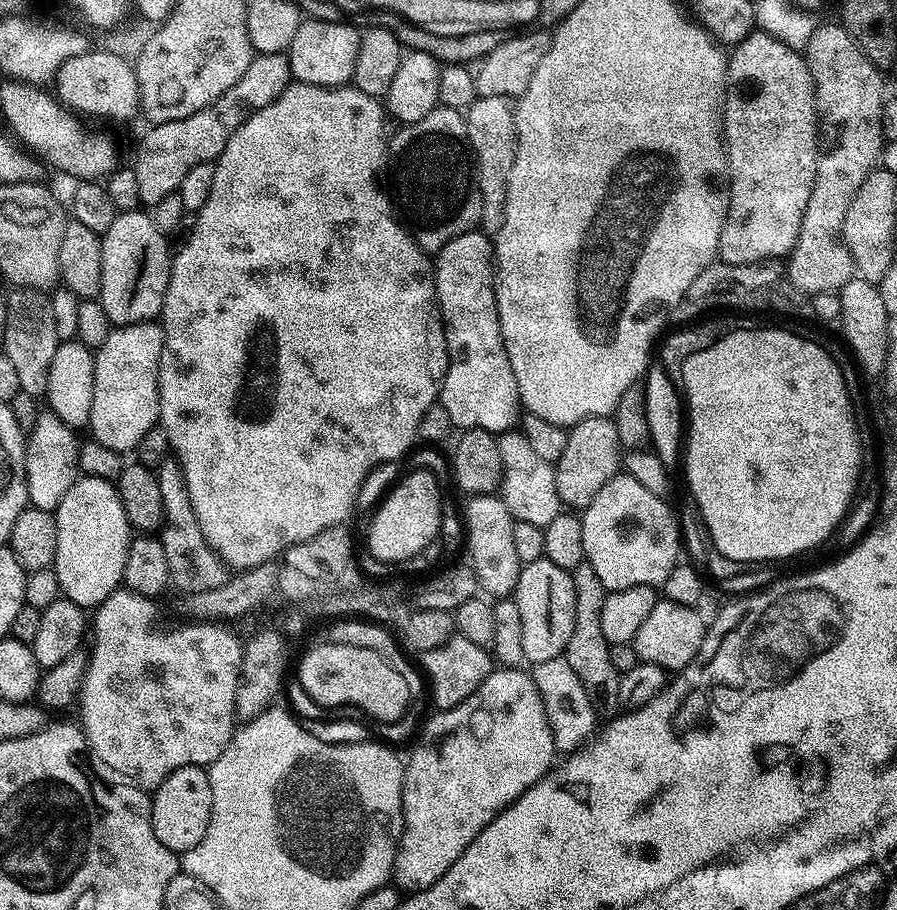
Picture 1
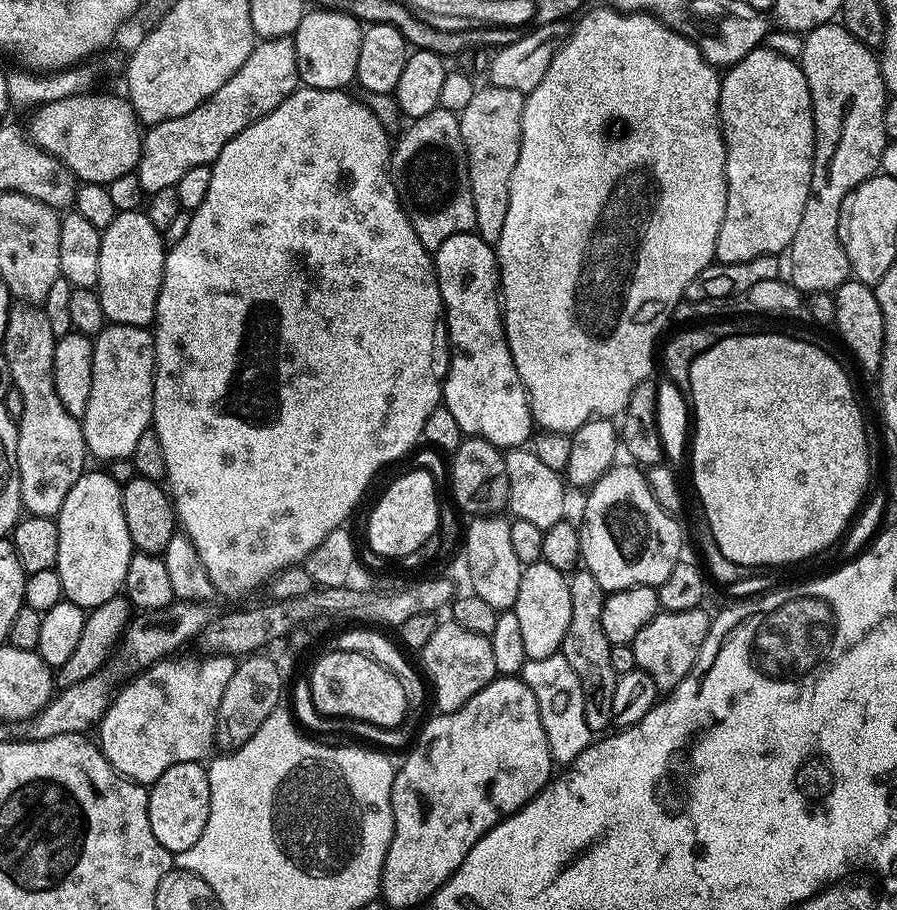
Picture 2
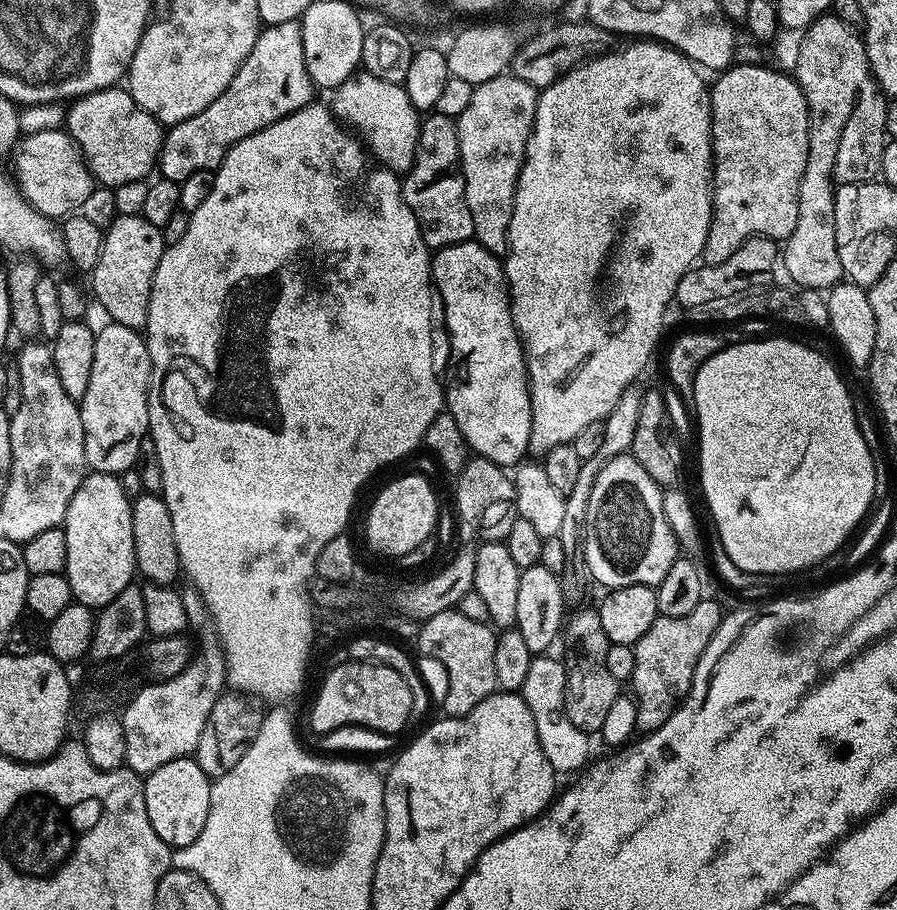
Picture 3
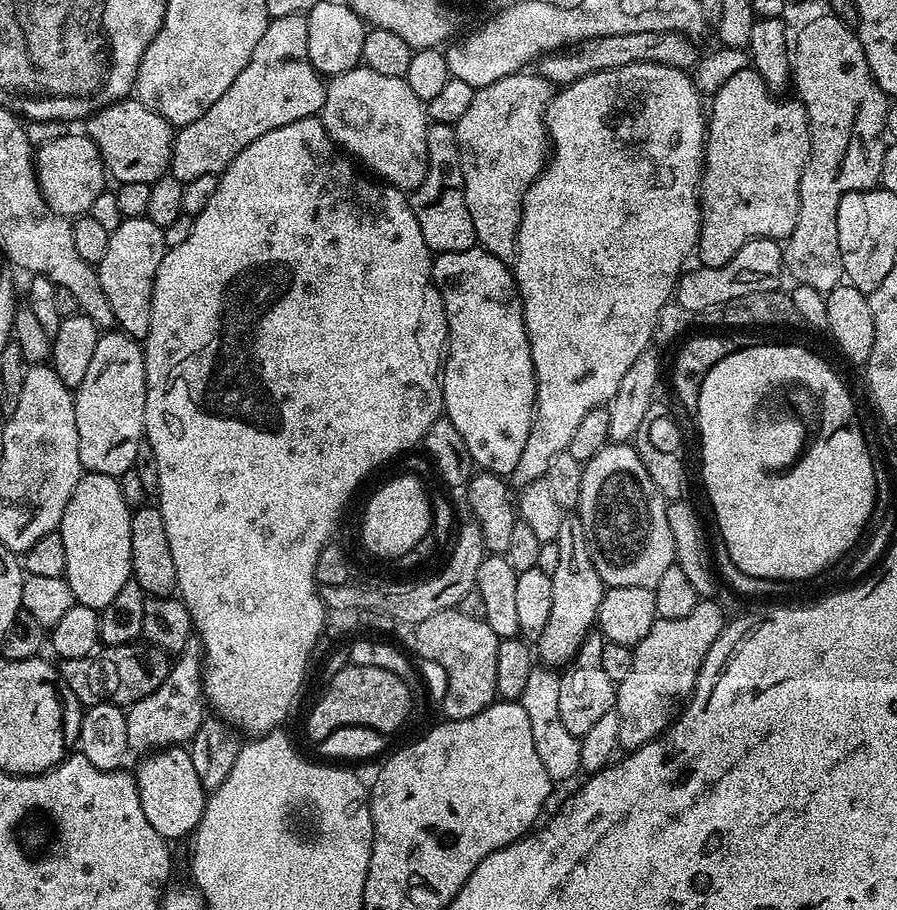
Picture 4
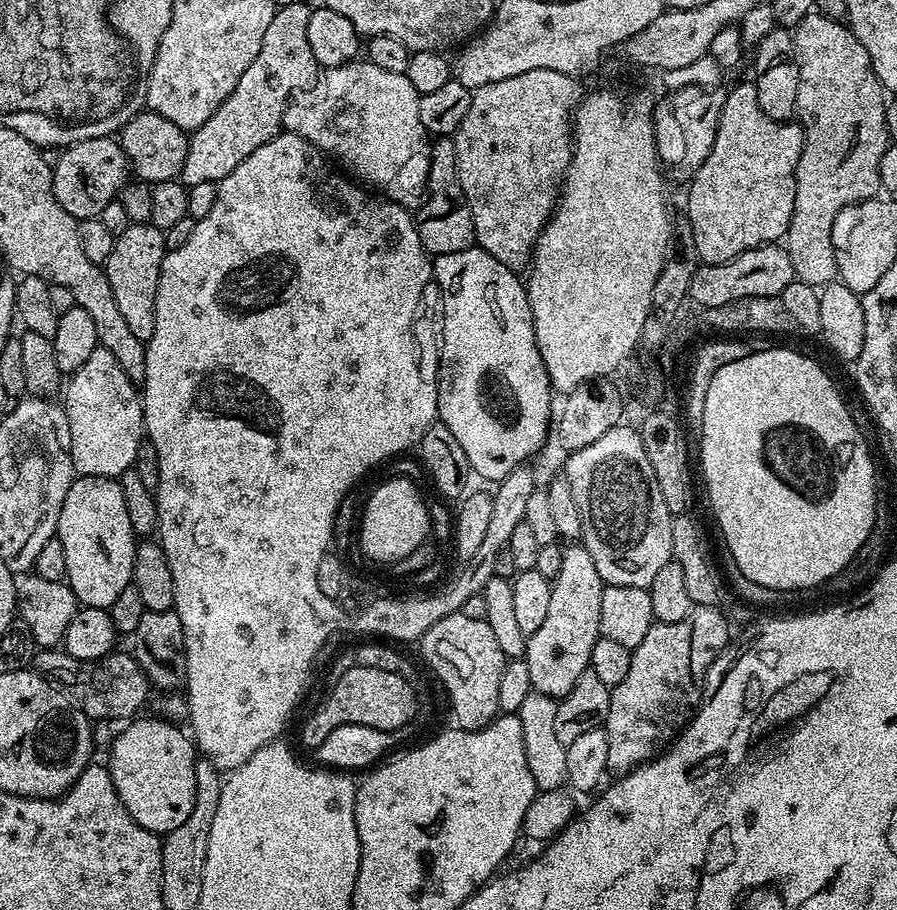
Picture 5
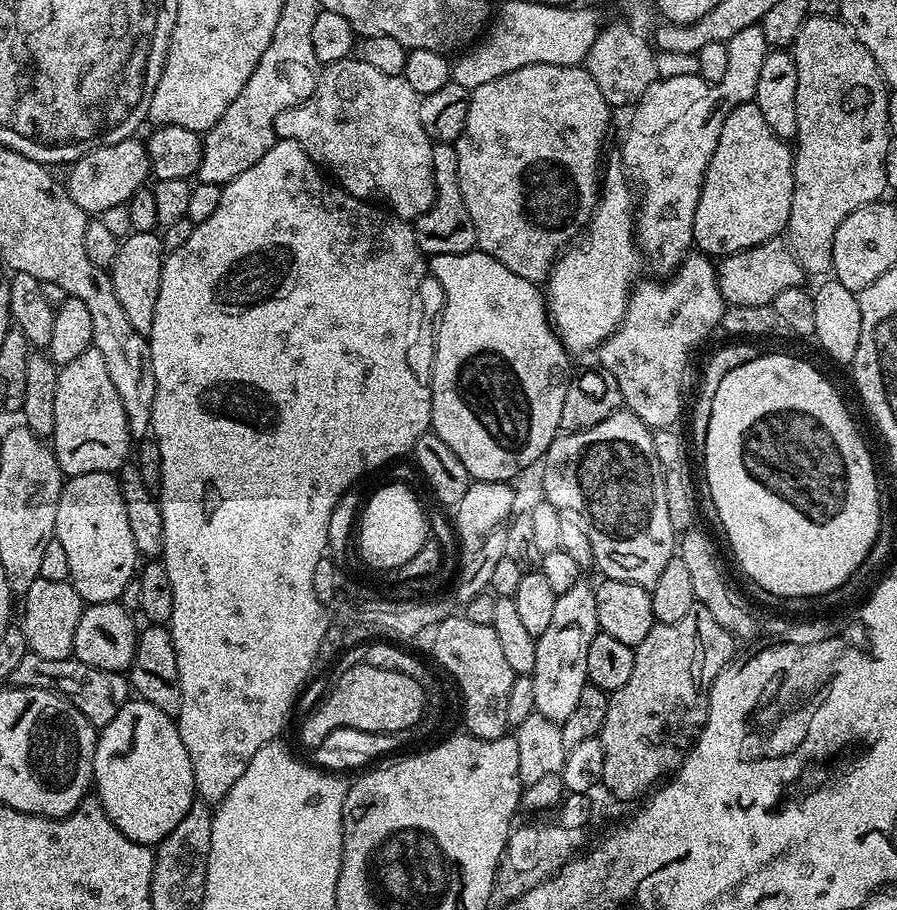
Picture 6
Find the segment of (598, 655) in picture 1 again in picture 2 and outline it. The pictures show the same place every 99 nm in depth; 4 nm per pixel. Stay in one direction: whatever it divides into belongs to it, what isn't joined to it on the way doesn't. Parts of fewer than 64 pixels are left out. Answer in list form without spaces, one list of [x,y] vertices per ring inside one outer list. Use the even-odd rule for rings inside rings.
[[[587,570],[571,573],[568,585],[570,626],[566,626],[562,655],[566,662],[570,662],[574,674],[578,674],[578,682],[582,682],[586,726],[590,726],[594,734],[604,734],[613,727],[614,690],[618,679],[614,666],[610,666],[610,650],[613,645],[602,631],[602,606],[606,593],[602,586],[598,586],[598,578],[594,578],[594,574]]]

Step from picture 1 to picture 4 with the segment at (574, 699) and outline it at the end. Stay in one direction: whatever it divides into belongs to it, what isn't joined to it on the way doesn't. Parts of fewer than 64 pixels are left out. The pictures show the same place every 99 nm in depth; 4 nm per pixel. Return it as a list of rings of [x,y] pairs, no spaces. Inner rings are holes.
[[[548,666],[533,667],[530,679],[518,703],[522,710],[526,710],[530,718],[530,730],[534,733],[534,746],[538,750],[538,758],[542,758],[542,766],[546,766],[546,774],[554,782],[568,780],[580,767],[580,737],[572,736],[566,726],[562,726],[562,718],[558,714],[558,686],[560,685],[560,672]]]

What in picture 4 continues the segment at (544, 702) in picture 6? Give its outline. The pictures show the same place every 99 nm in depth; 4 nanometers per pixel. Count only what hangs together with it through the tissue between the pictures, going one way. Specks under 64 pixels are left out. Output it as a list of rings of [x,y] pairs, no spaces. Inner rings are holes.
[[[565,515],[555,542],[558,546],[558,566],[551,576],[550,619],[546,622],[546,630],[542,630],[535,641],[534,648],[545,665],[566,666],[576,656],[581,642],[593,631],[606,586],[592,561],[592,551],[588,548],[586,530],[579,515]]]

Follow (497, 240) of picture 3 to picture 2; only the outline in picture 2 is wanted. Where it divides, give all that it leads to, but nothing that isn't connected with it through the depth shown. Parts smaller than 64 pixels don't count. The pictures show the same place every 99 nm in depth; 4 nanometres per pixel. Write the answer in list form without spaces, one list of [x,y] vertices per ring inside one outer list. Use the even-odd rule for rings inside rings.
[[[491,86],[477,87],[474,98],[462,110],[460,129],[468,155],[468,177],[474,198],[475,233],[487,244],[495,245],[502,238],[506,210],[510,206],[510,174],[518,162],[522,142],[522,110],[525,93]]]

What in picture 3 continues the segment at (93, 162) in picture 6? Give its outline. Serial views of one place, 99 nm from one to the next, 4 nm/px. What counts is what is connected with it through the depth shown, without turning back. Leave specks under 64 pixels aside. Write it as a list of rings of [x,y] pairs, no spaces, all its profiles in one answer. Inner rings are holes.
[[[60,128],[21,135],[10,153],[10,159],[16,187],[32,208],[49,218],[67,218],[79,213],[82,202],[86,202],[94,186],[92,171],[88,169],[79,146],[67,131]]]

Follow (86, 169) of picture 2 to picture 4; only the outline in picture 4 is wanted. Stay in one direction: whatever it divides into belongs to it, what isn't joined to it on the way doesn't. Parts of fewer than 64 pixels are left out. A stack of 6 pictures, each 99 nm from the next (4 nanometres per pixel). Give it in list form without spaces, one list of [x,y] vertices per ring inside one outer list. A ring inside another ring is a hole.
[[[125,98],[99,109],[87,117],[86,135],[98,146],[100,156],[104,159],[104,166],[109,177],[116,179],[117,185],[126,182],[146,182],[153,184],[158,178],[169,175],[172,166],[172,142],[174,139],[173,125],[168,123],[162,114],[142,106],[142,102],[135,98]]]

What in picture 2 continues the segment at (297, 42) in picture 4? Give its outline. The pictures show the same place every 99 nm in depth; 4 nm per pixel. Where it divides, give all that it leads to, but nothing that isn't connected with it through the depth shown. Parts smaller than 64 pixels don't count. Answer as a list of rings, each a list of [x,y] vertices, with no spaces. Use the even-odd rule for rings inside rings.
[[[286,36],[261,39],[250,58],[246,58],[237,72],[206,102],[194,106],[190,114],[158,122],[144,132],[138,175],[145,193],[175,188],[182,174],[194,170],[194,166],[212,165],[230,138],[242,134],[246,126],[270,114],[270,110],[286,102],[286,98],[290,98],[299,87],[295,39]]]

